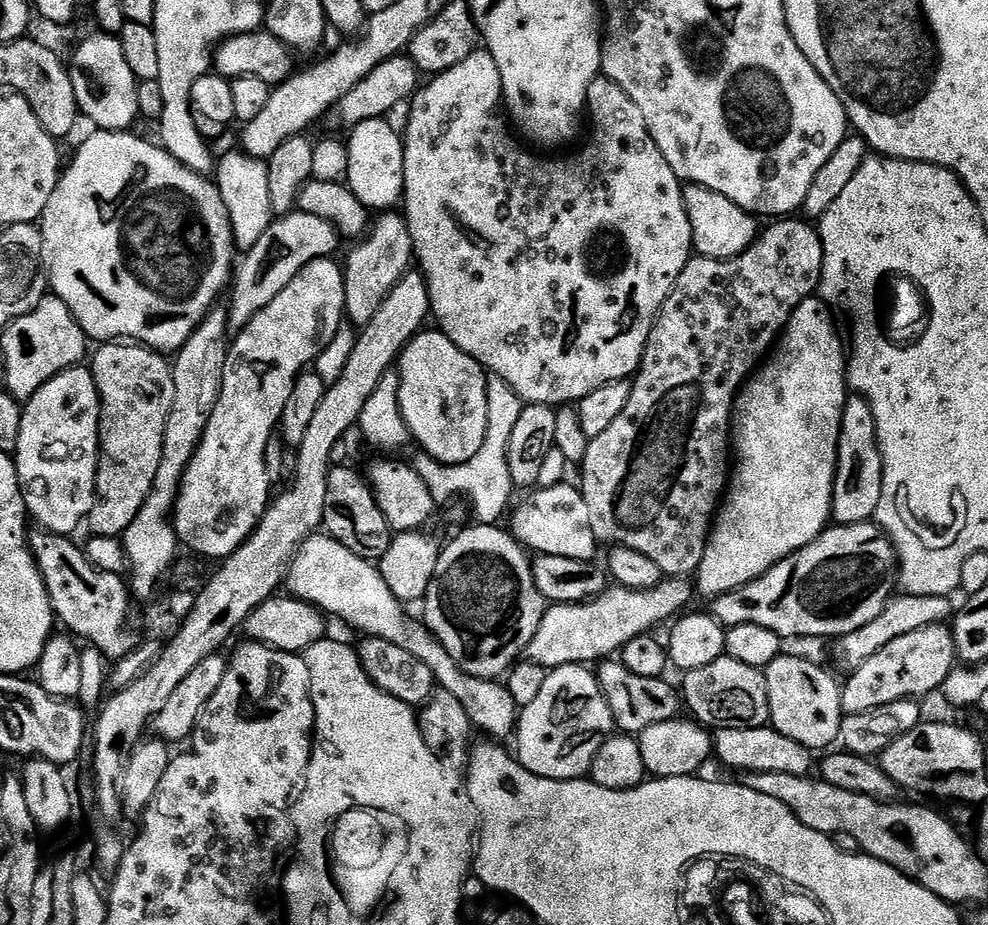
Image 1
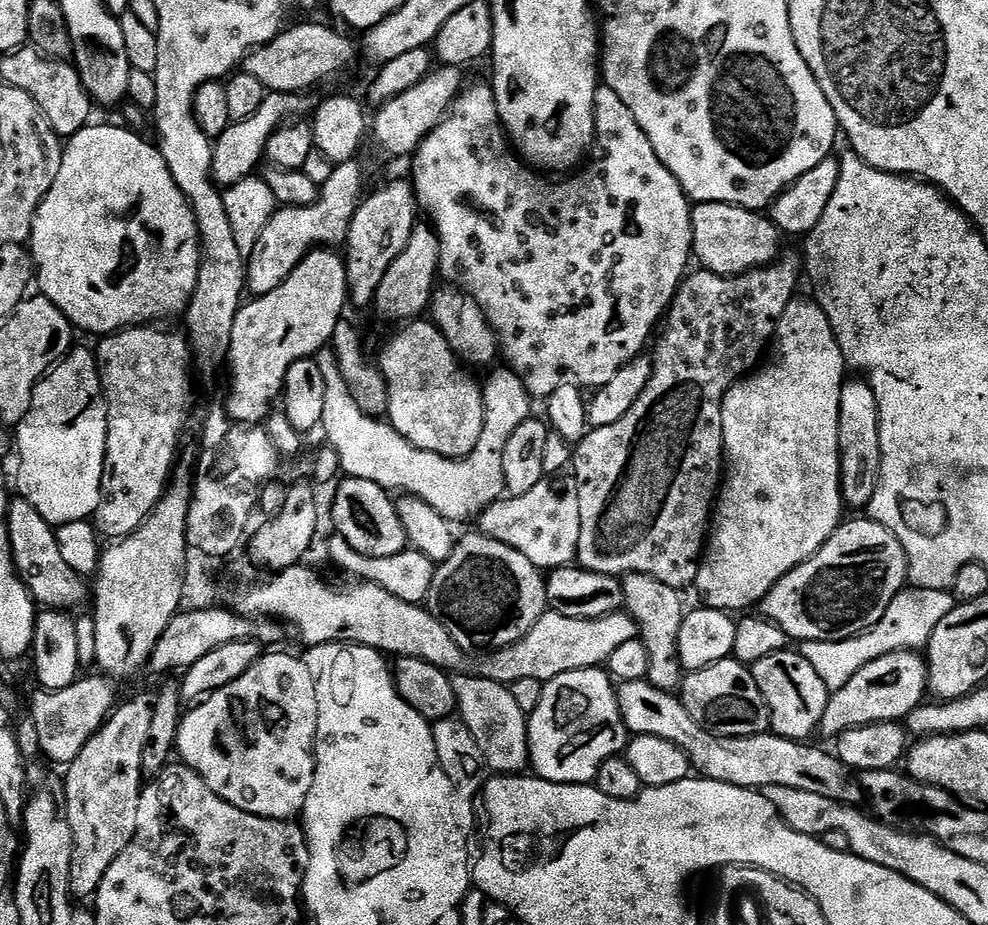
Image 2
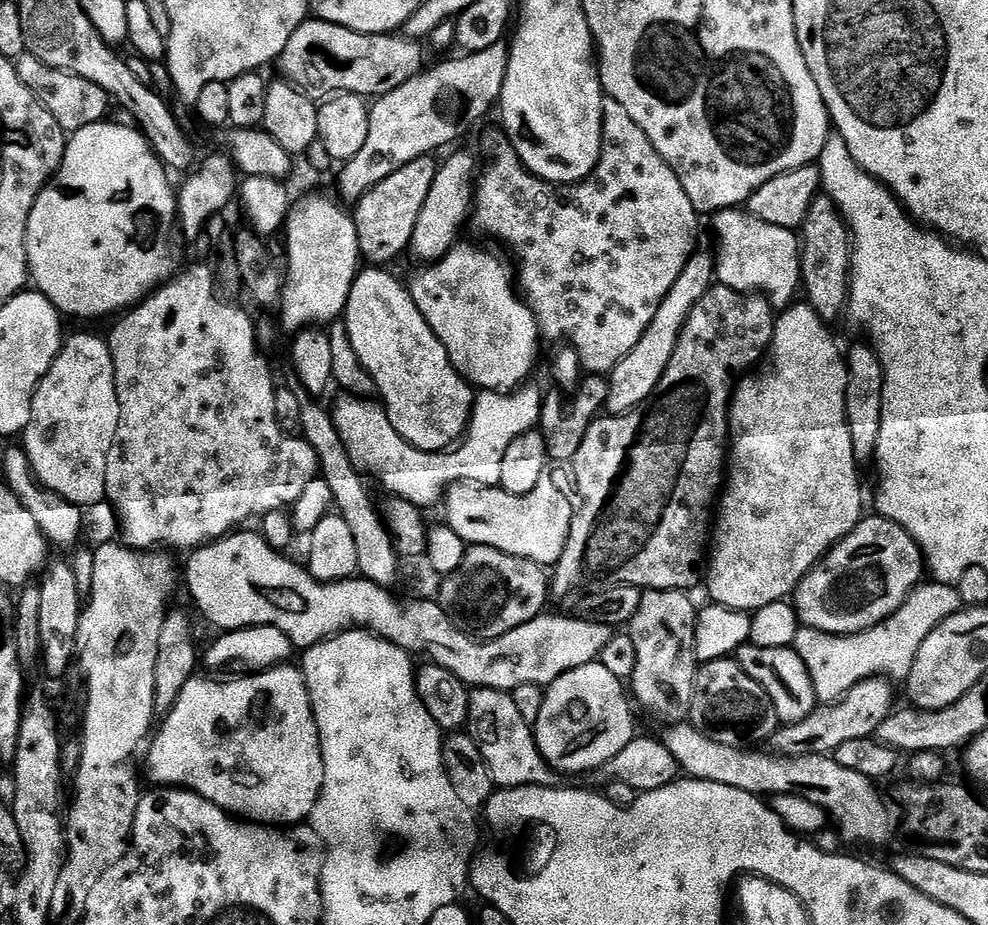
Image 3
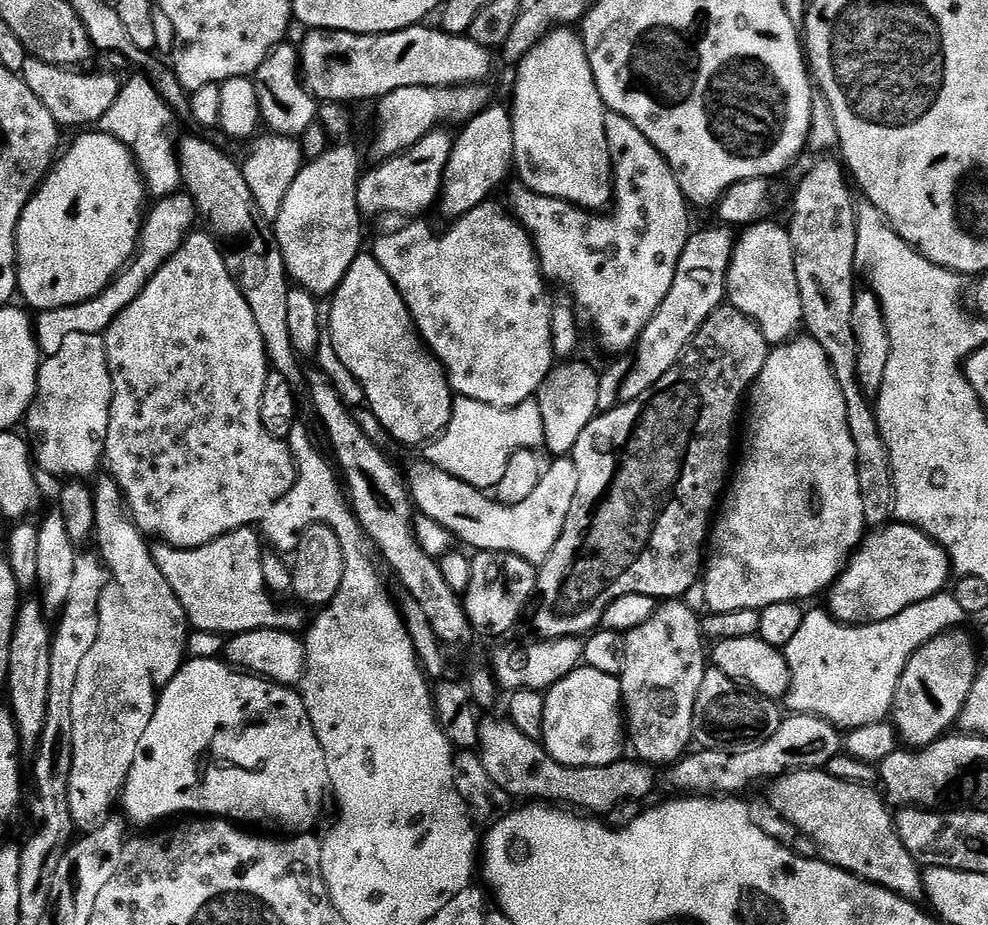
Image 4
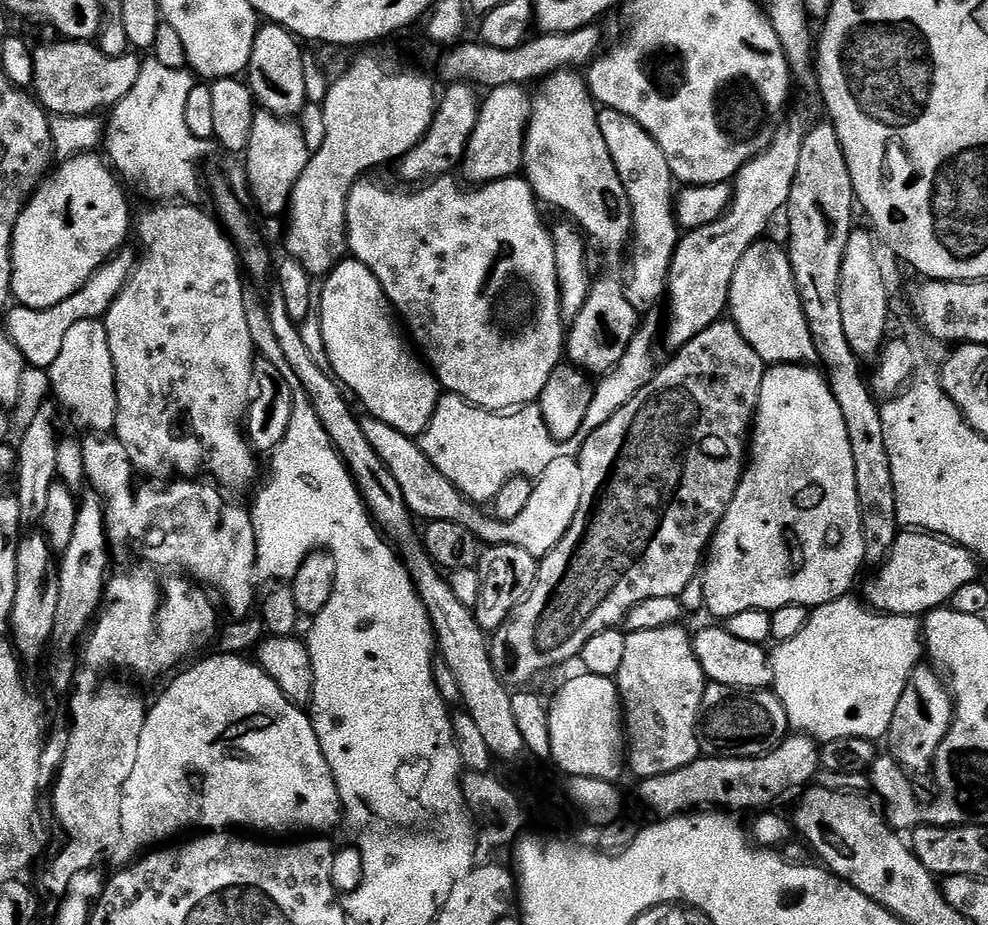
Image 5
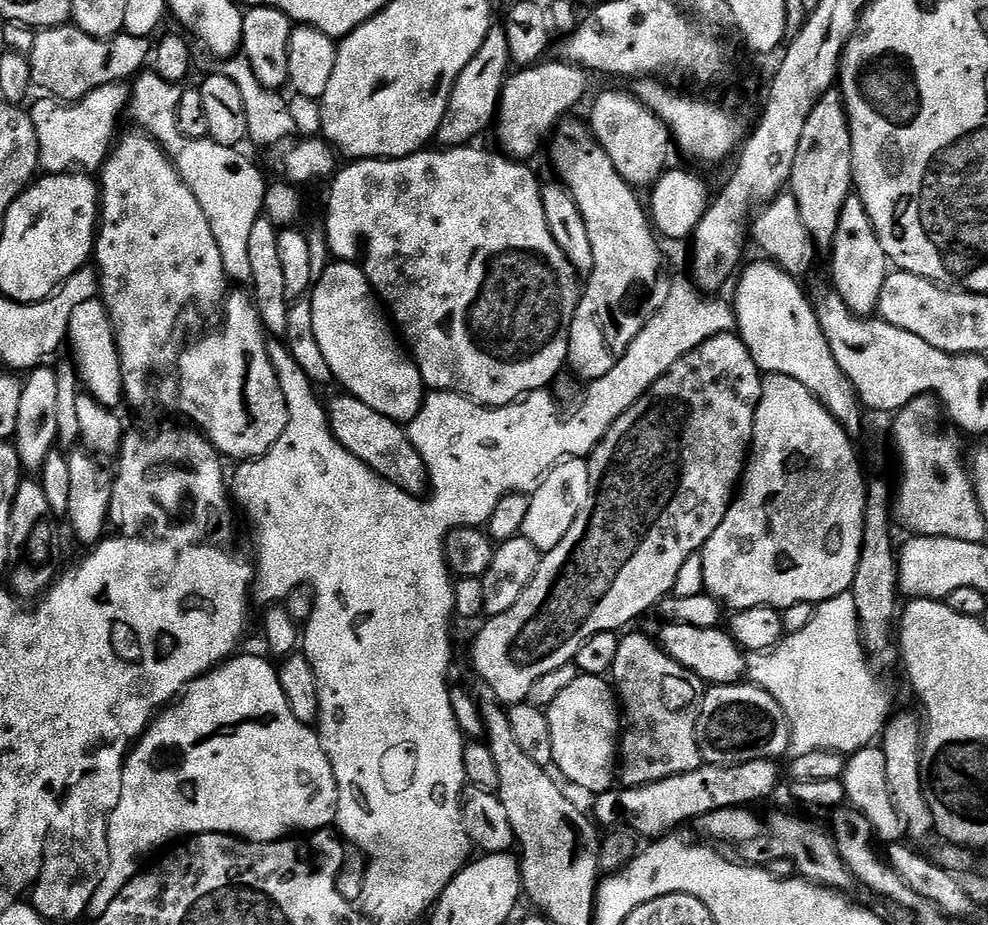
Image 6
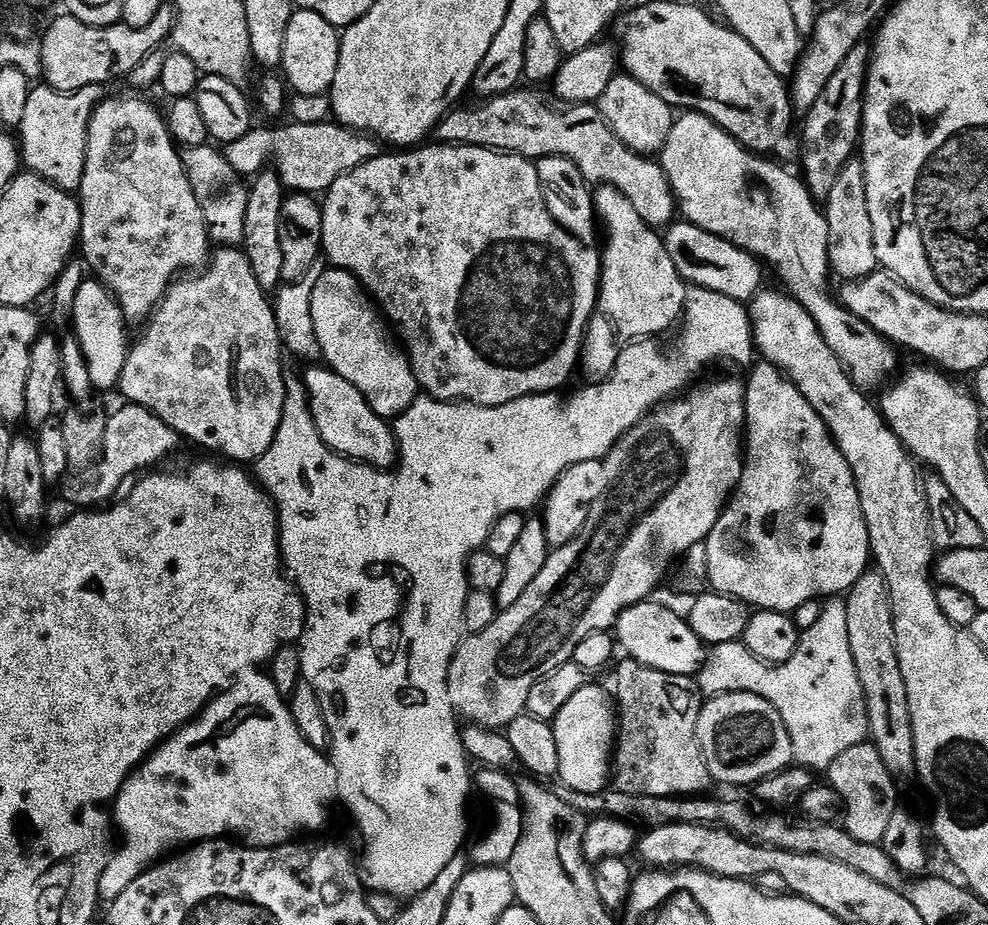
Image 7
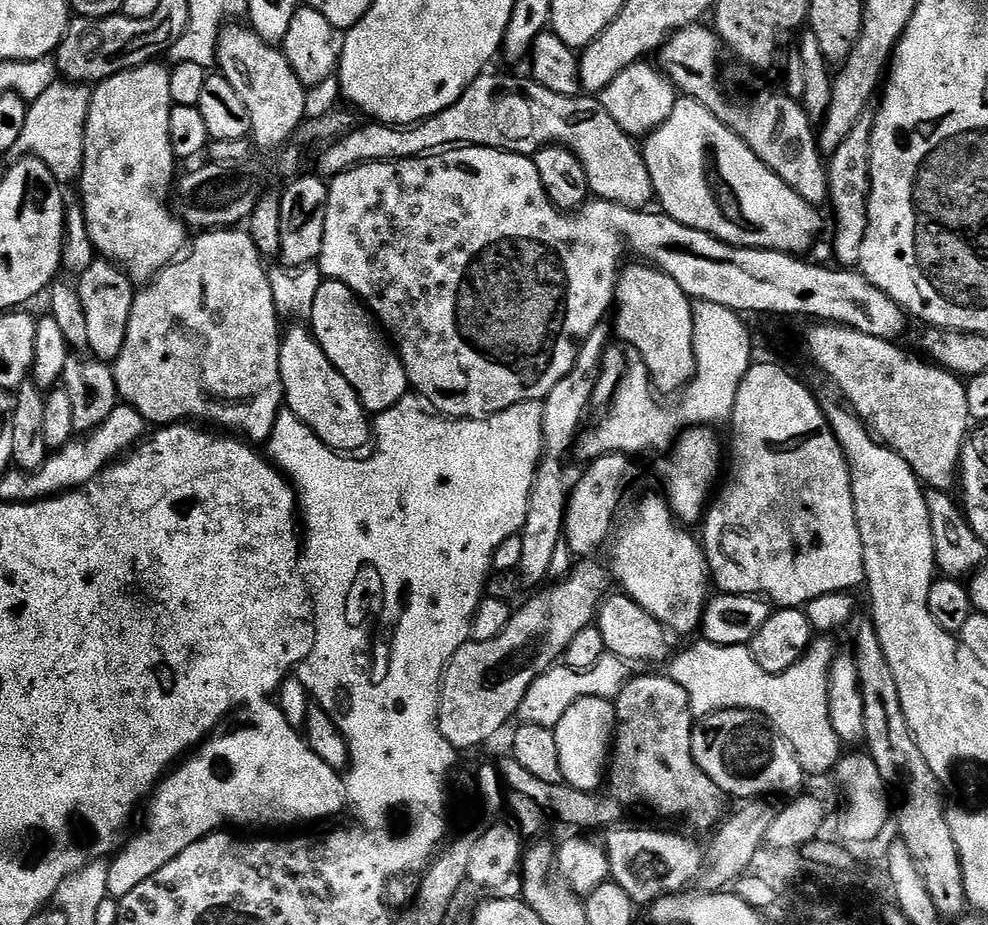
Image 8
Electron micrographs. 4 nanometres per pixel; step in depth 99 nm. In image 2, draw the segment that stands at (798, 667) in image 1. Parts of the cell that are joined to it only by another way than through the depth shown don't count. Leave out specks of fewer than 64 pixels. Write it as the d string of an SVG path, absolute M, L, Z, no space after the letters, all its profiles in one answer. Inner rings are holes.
M785 650L758 658L758 662L750 667L754 682L758 682L758 690L762 690L762 698L766 698L768 713L772 715L771 731L787 740L807 741L811 737L808 735L819 729L830 695L826 682L818 678L814 666L810 666L799 651Z

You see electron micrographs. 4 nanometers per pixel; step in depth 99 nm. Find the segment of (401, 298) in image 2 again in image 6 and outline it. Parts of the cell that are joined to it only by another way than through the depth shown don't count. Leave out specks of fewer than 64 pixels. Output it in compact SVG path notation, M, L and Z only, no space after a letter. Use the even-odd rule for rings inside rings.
M556 58L550 60L521 67L513 71L504 83L498 109L499 147L503 155L513 160L531 161L531 156L543 146L544 139L546 144L561 123L560 116L566 115L571 108L578 107L580 99L588 92L590 76L585 69Z

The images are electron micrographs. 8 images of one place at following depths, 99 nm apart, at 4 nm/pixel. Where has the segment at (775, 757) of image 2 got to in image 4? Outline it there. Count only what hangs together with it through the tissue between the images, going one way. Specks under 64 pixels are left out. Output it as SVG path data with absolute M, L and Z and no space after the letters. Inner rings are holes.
M823 768L787 772L771 781L770 788L773 810L785 816L797 833L808 835L817 843L819 859L861 880L882 886L904 900L920 902L925 899L921 865L906 850L896 832L893 813L888 813L889 805L879 791L876 793L855 779L831 776Z

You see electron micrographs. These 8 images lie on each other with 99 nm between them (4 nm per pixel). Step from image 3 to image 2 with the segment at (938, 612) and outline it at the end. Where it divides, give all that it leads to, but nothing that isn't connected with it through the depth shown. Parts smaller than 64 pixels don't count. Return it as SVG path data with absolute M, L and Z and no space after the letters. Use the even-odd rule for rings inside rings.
M905 586L900 593L890 602L886 614L882 614L880 621L869 631L862 632L858 636L852 636L848 640L806 640L799 645L801 656L814 666L818 678L826 682L829 690L835 690L846 686L862 666L882 658L886 654L904 649L920 650L928 643L928 639L934 634L938 622L950 614L950 610L956 608L958 601L949 589L922 589L913 586Z

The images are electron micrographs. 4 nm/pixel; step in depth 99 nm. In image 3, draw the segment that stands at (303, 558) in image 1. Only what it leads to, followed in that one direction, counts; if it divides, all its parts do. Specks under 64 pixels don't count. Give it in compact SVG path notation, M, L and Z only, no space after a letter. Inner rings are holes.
M489 688L475 689L470 695L466 731L474 738L497 789L538 786L548 790L555 785L552 783L558 779L558 773L544 760L540 747L536 745L533 725L522 718L522 713L518 711L518 706L514 706L514 698L509 693Z

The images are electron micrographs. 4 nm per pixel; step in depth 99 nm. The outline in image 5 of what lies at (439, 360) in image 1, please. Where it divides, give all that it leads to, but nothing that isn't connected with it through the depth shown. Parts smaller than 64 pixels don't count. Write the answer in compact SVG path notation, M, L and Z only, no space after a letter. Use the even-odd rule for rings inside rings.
M345 258L323 277L322 284L324 289L321 292L319 289L318 292L318 309L321 316L322 339L328 355L327 367L347 391L353 392L360 404L364 403L367 415L371 419L381 420L386 422L386 426L402 434L419 438L434 418L434 410L442 395L440 381L419 355L412 356L411 350L408 349L409 341L404 341L400 337L400 332L396 329L397 317L378 278L362 262L355 258Z

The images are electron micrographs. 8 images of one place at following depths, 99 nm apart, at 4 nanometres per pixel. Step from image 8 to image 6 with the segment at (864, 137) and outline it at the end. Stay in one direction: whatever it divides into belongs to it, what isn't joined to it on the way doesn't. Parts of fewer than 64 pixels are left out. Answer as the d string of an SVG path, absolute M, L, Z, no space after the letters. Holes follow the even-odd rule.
M858 194L848 197L846 206L842 206L842 218L838 218L838 234L830 249L832 255L832 285L840 295L842 302L854 316L871 317L877 311L880 291L890 271L890 261L878 234L874 222Z

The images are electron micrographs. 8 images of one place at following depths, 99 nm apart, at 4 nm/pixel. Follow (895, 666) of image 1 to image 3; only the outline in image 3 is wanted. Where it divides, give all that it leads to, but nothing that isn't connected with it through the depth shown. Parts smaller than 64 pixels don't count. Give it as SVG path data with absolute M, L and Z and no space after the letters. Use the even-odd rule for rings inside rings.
M884 678L863 680L840 700L815 708L802 722L777 727L770 741L771 751L777 756L827 756L834 754L842 742L875 737L880 723L894 711L892 688L888 684L891 683Z

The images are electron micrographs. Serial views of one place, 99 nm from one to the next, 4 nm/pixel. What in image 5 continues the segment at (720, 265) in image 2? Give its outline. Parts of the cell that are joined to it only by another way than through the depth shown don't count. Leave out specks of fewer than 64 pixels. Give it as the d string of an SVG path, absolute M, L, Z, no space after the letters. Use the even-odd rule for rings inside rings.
M761 238L742 254L738 266L734 270L734 278L730 282L730 294L728 295L728 312L732 323L738 326L738 330L750 346L764 360L765 365L778 364L807 364L811 365L816 360L814 350L814 338L810 334L810 326L806 326L806 314L802 310L800 295L794 282L794 274L790 266L790 258L783 247L780 248L769 238Z

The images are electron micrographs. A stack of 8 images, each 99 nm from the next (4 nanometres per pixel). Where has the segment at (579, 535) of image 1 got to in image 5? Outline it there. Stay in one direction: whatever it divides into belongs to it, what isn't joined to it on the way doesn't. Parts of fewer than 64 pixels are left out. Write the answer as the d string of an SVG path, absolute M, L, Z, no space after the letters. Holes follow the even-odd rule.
M371 418L363 421L366 439L378 452L379 458L394 474L395 481L402 488L406 506L413 516L421 521L445 520L446 522L462 522L466 530L470 530L485 545L495 546L509 544L526 550L526 554L537 558L549 556L562 542L566 530L570 530L570 522L574 522L574 514L578 514L578 505L582 503L582 470L580 461L575 455L559 456L546 466L546 470L533 483L530 502L522 509L518 518L497 520L495 515L487 511L479 512L477 505L462 495L451 480L446 478L438 466L434 466L432 458L421 450L413 437L402 434L386 422Z

